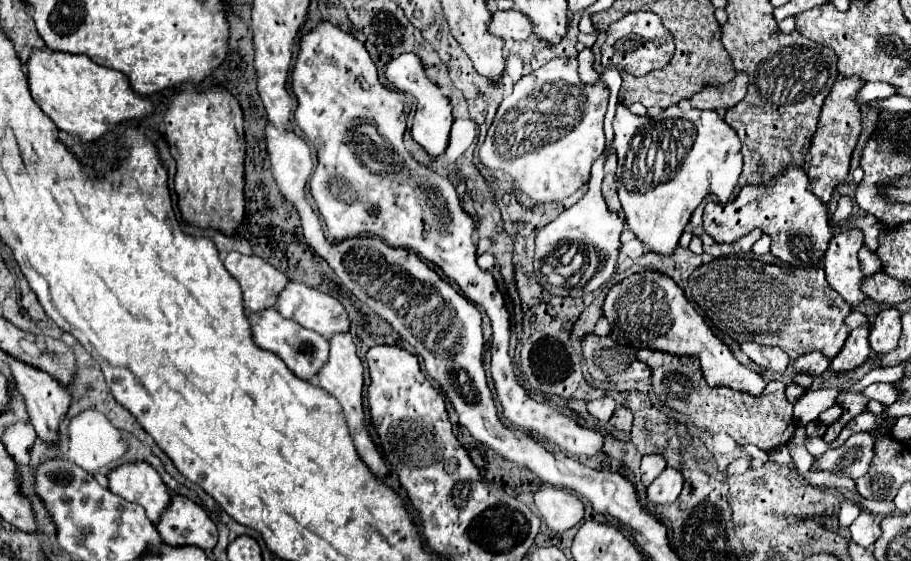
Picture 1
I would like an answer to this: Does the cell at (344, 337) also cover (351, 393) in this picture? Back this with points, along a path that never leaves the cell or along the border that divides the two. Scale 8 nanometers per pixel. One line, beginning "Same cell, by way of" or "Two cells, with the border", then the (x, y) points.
Same cell, by way of (343, 364)

